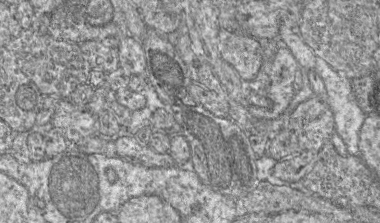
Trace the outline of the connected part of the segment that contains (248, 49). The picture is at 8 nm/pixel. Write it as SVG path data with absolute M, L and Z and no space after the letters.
M222 28L218 38L221 58L233 67L240 79L254 80L263 65L261 42L245 33Z

